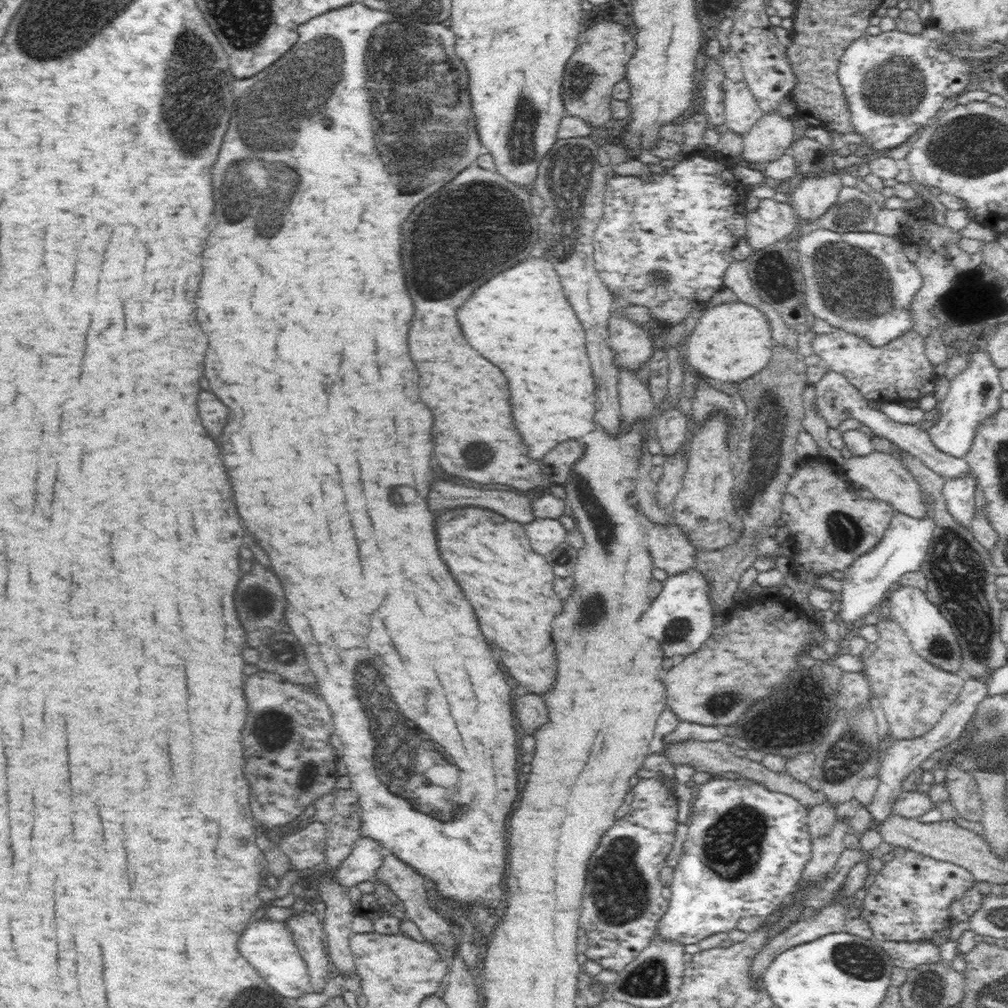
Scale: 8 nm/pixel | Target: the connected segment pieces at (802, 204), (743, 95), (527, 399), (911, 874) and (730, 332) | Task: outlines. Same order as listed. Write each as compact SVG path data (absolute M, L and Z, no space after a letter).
M835 172L803 176L790 197L790 204L801 220L816 220L837 200L843 187Z
M744 80L727 85L725 91L725 125L734 132L744 134L762 118L764 112Z
M526 258L524 262L490 278L488 282L484 282L484 286L478 286L476 294L472 294L470 300L458 308L458 322L466 342L472 348L476 348L484 358L488 358L494 366L498 366L508 378L514 424L522 434L530 458L536 458L540 462L540 458L556 444L568 438L578 438L594 430L594 426L588 426L586 420L578 420L584 418L586 414L590 416L594 410L594 382L592 382L590 362L584 348L584 328L576 318L572 306L568 304L562 286L558 284L558 278L554 274L554 268L548 260Z
M894 847L858 905L861 917L867 920L877 942L928 940L935 932L950 925L952 902L961 900L975 883L972 874L961 866Z
M737 301L705 308L695 324L694 330L688 336L688 363L698 370L699 376L738 384L760 372L762 368L772 362L773 348L776 344L771 337L771 330L770 321L766 319L766 315L752 305Z

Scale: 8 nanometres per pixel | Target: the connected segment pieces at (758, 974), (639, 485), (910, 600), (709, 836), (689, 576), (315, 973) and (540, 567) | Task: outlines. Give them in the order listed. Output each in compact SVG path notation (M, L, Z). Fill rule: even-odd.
M833 903L822 910L808 913L792 923L786 930L776 933L774 938L756 954L756 958L752 958L752 977L756 977L756 981L762 981L765 968L770 966L776 955L782 954L793 946L810 942L830 933L845 932L844 922L851 908L850 905Z
M644 444L644 454L640 454L640 470L635 482L635 496L638 507L642 508L641 512L645 514L654 524L675 524L671 515L666 513L666 508L660 507L656 501L657 483L648 477L648 472L652 465L652 454Z
M895 586L887 595L891 617L904 630L913 649L930 664L946 672L962 673L962 651L953 628L940 609L927 599L925 591L916 586Z
M746 778L709 779L708 782L695 789L694 798L689 819L686 822L688 834L686 834L683 847L684 854L675 865L676 868L674 868L674 876L670 885L672 897L666 913L658 920L655 933L658 934L662 941L670 939L670 941L678 941L684 946L686 944L697 944L703 938L712 936L716 932L728 933L730 930L736 929L736 925L741 918L752 916L766 918L779 909L800 883L804 868L808 864L808 860L810 860L812 844L807 824L808 809L793 797L767 791L766 788L756 785L752 780L747 780Z
M690 570L670 575L662 582L658 598L650 604L642 618L642 630L648 638L654 638L666 652L672 656L686 656L698 650L712 636L714 613L708 596L708 581L700 570Z
M303 912L286 921L299 953L306 961L311 992L322 992L328 976L329 958L324 945L325 932L320 913Z
M482 507L442 512L436 518L436 526L440 554L472 602L486 640L508 650L496 654L502 656L512 678L532 694L550 692L556 680L556 650L548 636L550 626L544 620L554 620L562 612L562 602L554 592L554 572L544 556L532 549L524 524L508 522L505 516ZM466 512L476 516L476 524L460 524L468 522L460 520L466 518Z

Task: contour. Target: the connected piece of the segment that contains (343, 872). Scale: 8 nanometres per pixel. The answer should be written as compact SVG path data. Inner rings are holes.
M361 837L354 842L350 854L340 863L337 870L332 872L331 878L348 888L366 880L370 881L383 863L385 855L386 851L379 842Z

